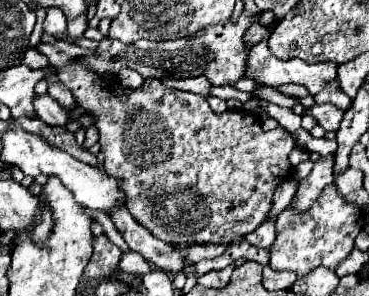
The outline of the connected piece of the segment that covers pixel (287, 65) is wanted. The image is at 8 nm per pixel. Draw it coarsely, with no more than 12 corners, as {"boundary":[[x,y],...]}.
{"boundary":[[259,43],[249,79],[267,87],[301,83],[317,95],[337,81],[337,63],[281,61]]}

